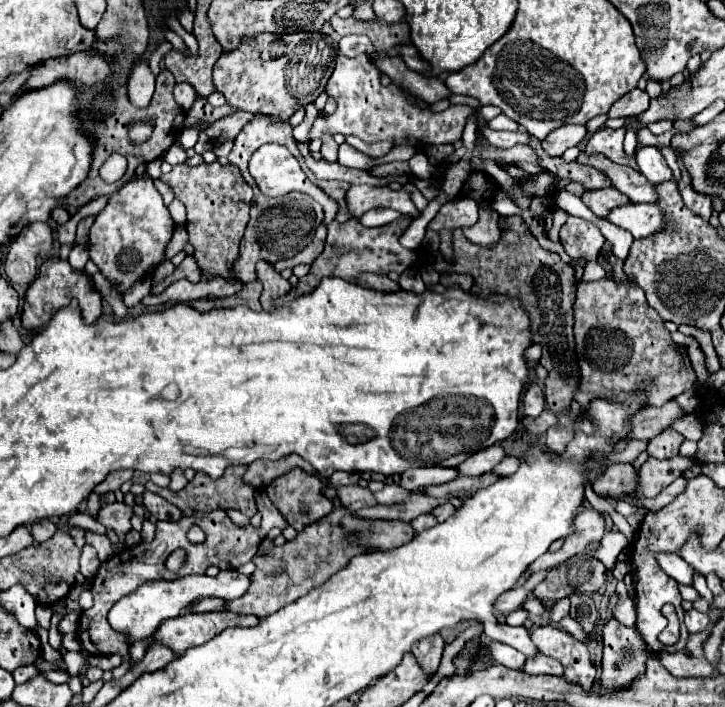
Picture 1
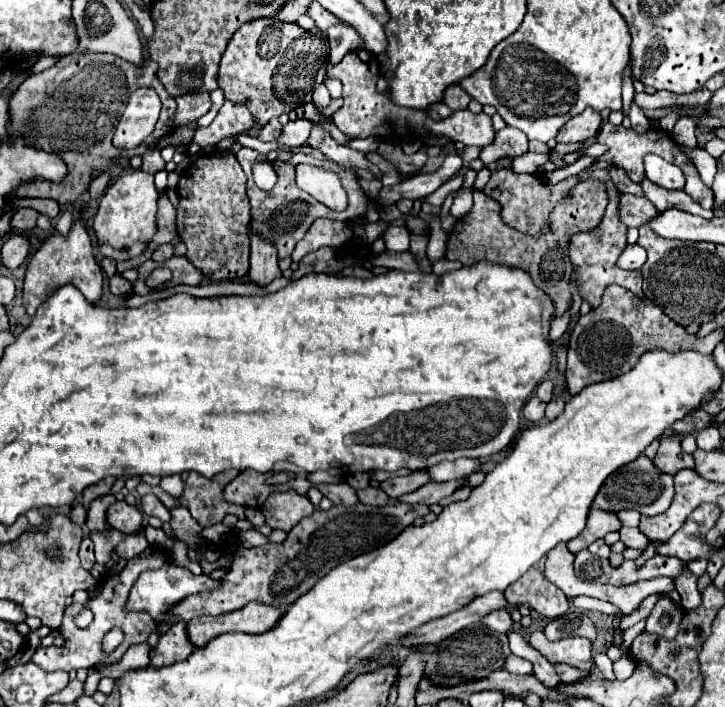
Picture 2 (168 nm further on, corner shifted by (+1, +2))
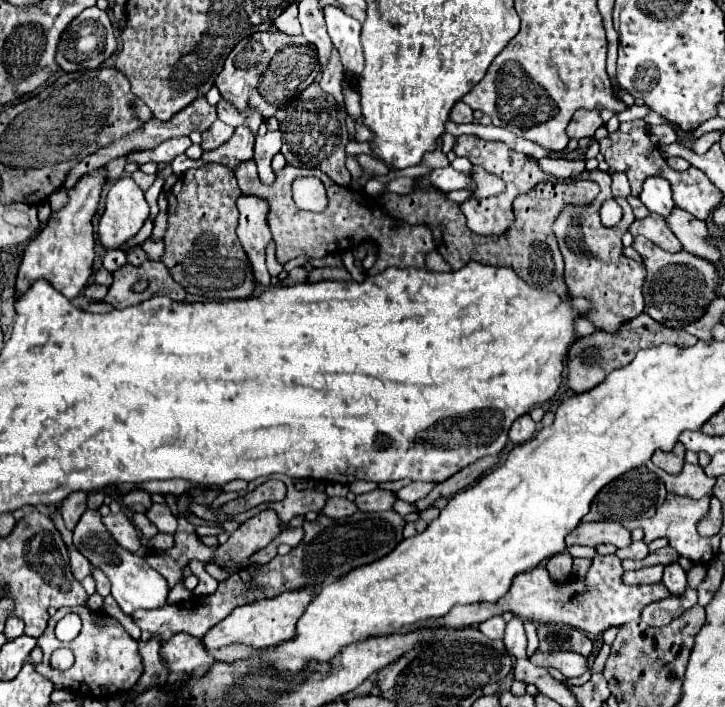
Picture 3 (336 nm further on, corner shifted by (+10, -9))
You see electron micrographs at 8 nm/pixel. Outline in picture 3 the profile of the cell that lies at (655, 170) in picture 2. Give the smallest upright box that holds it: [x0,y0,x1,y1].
[640,177,674,215]

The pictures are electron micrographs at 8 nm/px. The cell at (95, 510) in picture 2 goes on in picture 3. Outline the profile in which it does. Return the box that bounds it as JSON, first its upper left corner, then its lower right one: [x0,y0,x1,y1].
[74,509,170,615]

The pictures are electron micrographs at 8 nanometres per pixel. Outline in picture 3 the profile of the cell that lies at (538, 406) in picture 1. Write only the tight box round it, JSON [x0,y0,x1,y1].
[508,415,536,443]

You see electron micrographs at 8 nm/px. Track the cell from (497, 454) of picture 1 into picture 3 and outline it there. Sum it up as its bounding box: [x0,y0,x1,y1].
[396,481,436,503]

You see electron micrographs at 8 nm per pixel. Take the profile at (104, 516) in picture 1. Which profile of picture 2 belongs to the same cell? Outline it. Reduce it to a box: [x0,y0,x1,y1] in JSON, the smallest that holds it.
[107,502,143,534]

